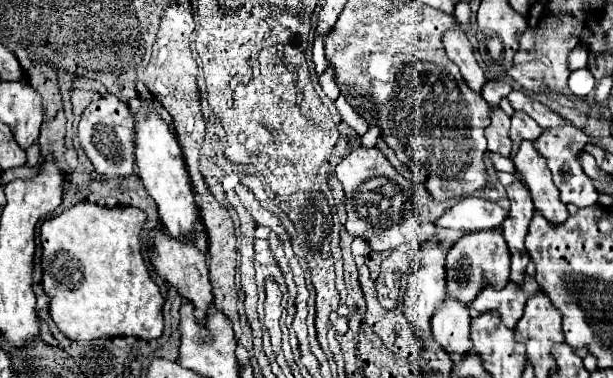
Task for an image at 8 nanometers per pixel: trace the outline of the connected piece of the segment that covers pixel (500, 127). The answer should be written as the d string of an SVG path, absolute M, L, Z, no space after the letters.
M491 109L491 125L485 129L487 149L504 157L511 153L509 117L501 109Z

